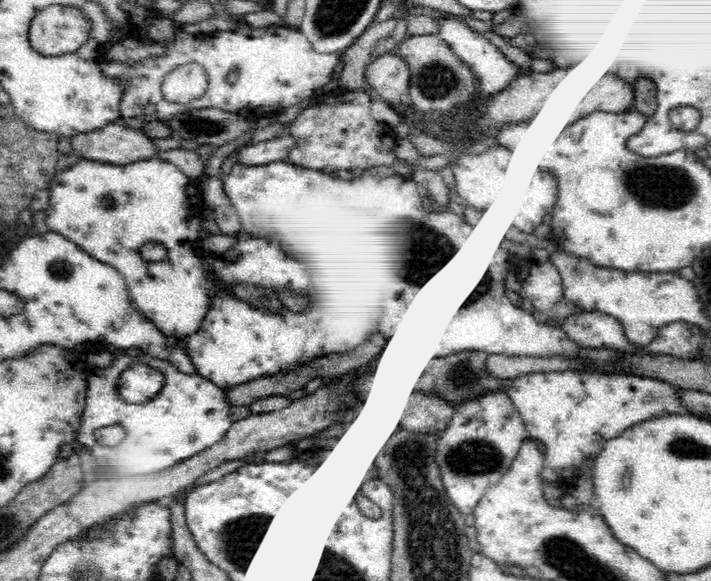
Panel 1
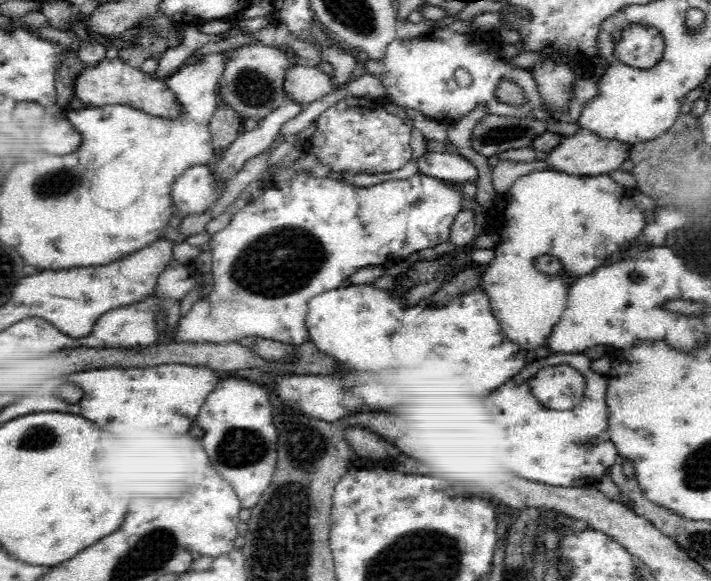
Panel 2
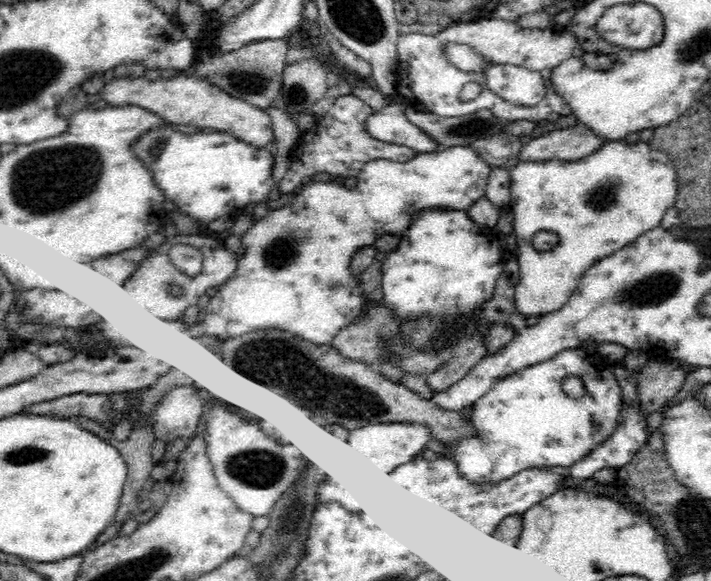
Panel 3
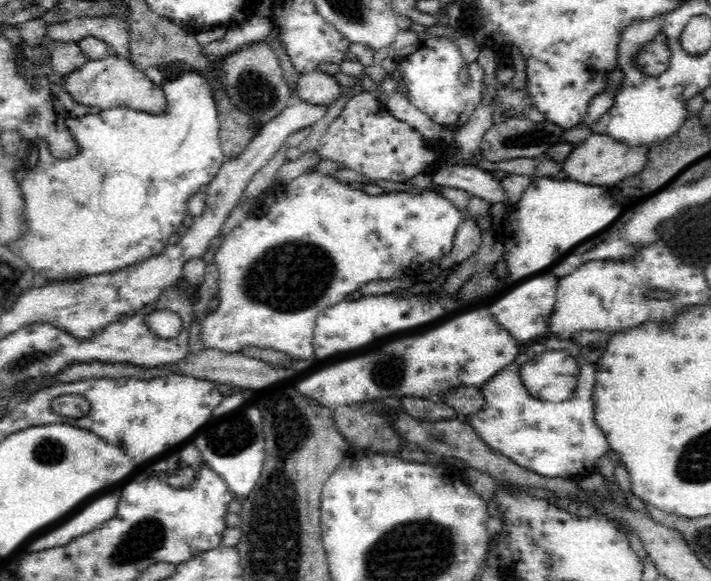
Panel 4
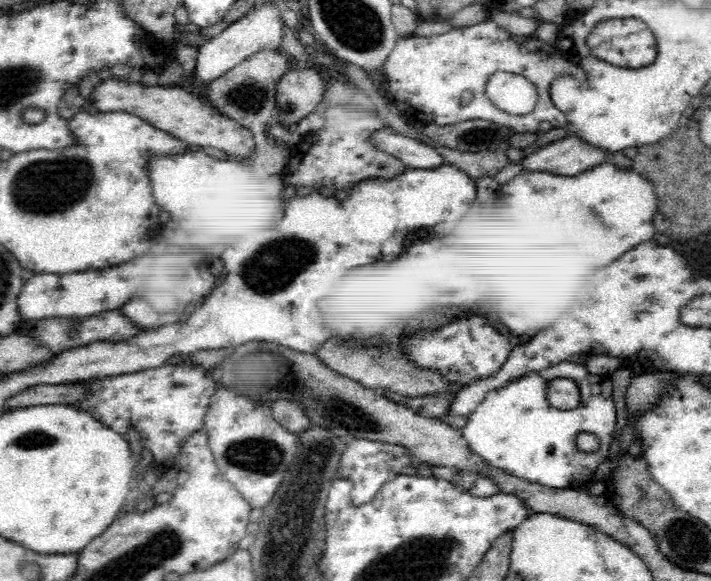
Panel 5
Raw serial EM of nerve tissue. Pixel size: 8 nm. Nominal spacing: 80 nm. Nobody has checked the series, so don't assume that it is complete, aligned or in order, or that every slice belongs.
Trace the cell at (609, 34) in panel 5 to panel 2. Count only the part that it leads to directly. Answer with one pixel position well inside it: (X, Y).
(638, 46)

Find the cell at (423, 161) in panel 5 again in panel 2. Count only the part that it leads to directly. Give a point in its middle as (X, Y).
(444, 166)

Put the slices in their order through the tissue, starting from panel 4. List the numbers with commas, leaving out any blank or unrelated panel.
4, 2, 1, 5, 3

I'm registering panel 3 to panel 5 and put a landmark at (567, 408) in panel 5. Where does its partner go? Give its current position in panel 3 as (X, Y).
(575, 394)

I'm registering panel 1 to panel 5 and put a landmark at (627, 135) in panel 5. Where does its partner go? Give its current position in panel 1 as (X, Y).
(63, 123)

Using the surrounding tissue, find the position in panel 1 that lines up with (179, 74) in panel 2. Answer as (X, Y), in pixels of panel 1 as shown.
(513, 63)

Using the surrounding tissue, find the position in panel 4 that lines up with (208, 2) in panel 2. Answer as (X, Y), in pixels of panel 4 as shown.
(211, 7)

